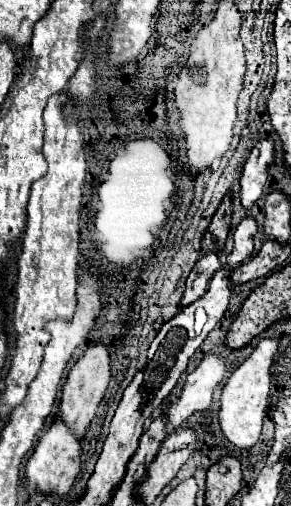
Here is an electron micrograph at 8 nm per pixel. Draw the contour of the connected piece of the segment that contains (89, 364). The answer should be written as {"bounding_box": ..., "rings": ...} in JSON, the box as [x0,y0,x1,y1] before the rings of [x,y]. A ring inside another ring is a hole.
{"bounding_box":[59,344,111,436],"rings":[[[103,344],[89,346],[87,352],[77,360],[77,364],[71,368],[67,382],[61,392],[61,404],[59,404],[59,420],[75,434],[83,436],[97,412],[97,406],[109,386],[111,378],[111,368],[109,368],[109,352]]]}

